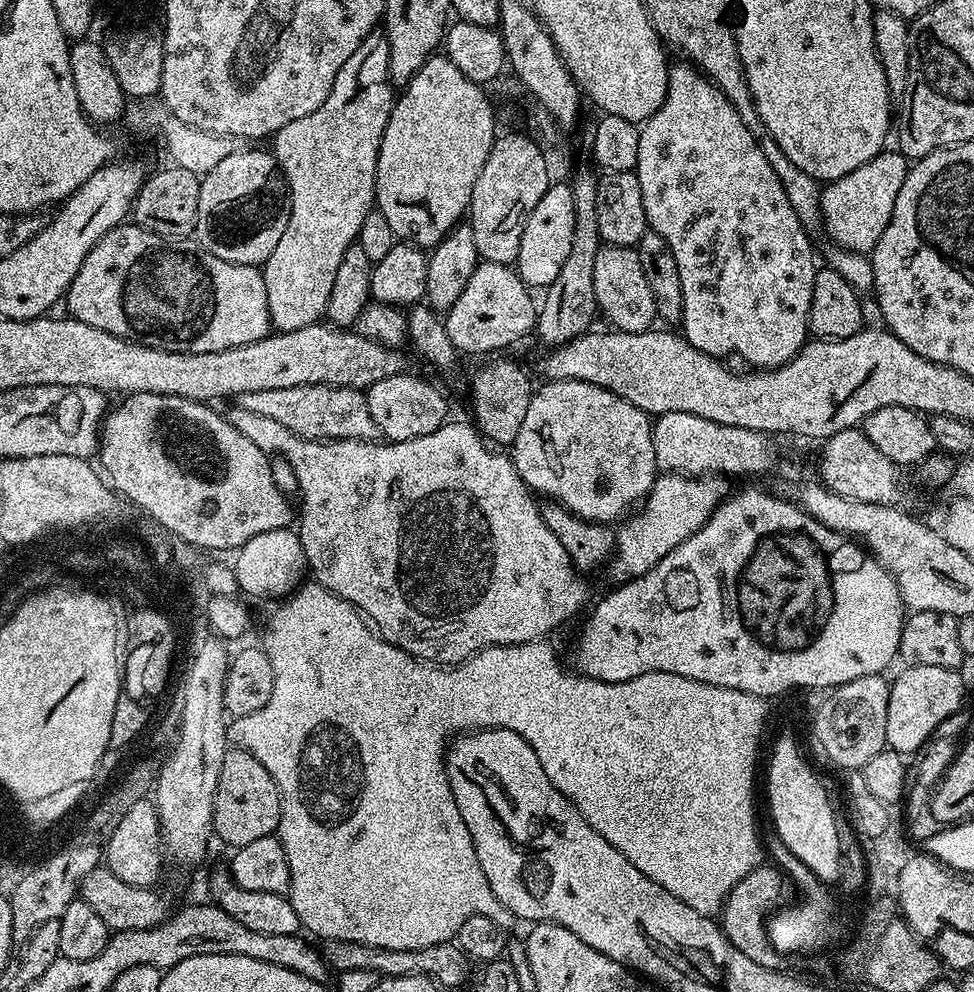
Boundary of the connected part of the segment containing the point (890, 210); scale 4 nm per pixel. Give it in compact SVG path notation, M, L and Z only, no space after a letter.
M885 150L870 158L868 164L858 166L858 170L850 170L850 174L825 183L820 194L823 235L828 235L837 248L871 253L890 222L890 214L894 214L894 201L898 199L898 190L902 190L902 182L906 182L909 167L910 161L903 152Z

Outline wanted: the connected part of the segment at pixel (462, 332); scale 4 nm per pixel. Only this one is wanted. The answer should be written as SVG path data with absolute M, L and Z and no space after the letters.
M481 262L474 274L466 282L466 290L450 306L443 317L446 334L454 342L457 353L473 352L480 356L483 352L496 352L516 344L527 332L536 327L537 301L532 301L533 293L520 282L520 273L507 264Z

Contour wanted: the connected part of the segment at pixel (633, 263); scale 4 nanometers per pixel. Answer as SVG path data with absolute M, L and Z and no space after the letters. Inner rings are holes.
M601 247L598 258L594 258L594 294L596 307L612 319L611 327L622 332L647 332L657 323L654 294L650 294L650 282L642 274L642 262L635 247Z

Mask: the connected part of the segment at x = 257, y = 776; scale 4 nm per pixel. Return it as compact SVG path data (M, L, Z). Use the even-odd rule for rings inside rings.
M229 747L226 758L222 758L222 771L218 773L218 790L214 794L214 814L212 815L212 831L215 839L229 844L229 849L235 850L242 846L250 846L250 842L258 842L258 838L273 835L280 826L280 791L270 778L270 770L254 758L244 748Z

